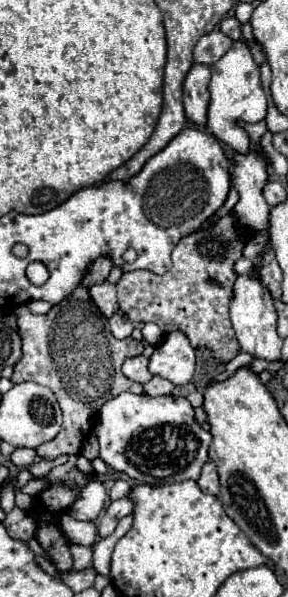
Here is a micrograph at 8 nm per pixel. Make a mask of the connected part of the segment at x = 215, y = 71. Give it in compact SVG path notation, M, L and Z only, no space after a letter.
M227 17L223 19L221 23L221 31L225 31L229 37L233 37L233 47L217 61L211 65L211 83L209 83L209 91L213 93L211 95L211 101L209 101L209 109L207 109L207 129L219 139L223 141L225 145L229 145L233 151L237 153L249 153L251 147L249 147L249 133L239 127L239 121L245 121L245 123L259 123L259 121L265 121L267 117L267 97L265 97L265 91L261 87L261 69L259 65L253 61L253 55L249 51L249 47L243 43L243 37L241 37L241 23L235 19L235 17Z

